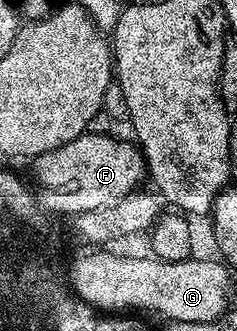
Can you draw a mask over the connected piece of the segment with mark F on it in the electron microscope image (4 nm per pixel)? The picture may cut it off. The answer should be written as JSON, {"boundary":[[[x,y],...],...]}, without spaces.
{"boundary":[[[111,133],[79,134],[70,144],[62,144],[31,159],[30,166],[40,202],[53,215],[75,216],[94,212],[94,208],[106,208],[133,193],[146,178],[146,163],[139,145]]]}

